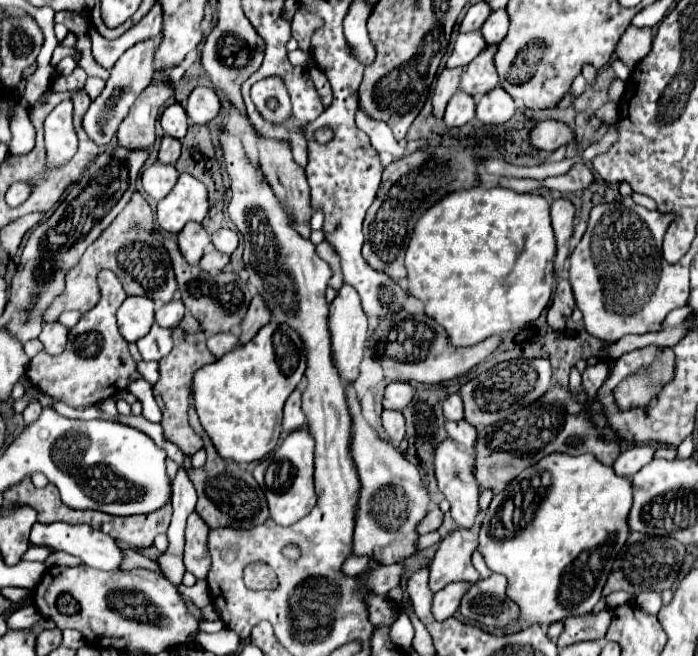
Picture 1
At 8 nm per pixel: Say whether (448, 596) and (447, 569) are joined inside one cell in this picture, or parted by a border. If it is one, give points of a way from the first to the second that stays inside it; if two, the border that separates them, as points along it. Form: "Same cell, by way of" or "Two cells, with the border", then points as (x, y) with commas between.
Two cells, with the border (434, 593), (436, 593), (438, 590), (441, 590), (444, 586), (451, 584), (452, 582), (459, 582), (465, 580), (473, 583)

